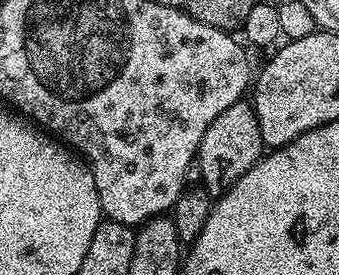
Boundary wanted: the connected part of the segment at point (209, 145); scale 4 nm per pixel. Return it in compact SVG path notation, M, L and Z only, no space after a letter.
M246 100L232 104L232 108L220 112L220 116L208 124L208 132L204 132L204 140L200 140L196 161L203 173L201 185L211 196L225 194L232 184L236 184L236 180L240 180L240 176L244 176L244 172L248 172L248 168L258 163L263 154L260 124L253 105Z

